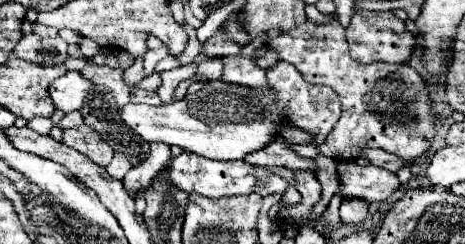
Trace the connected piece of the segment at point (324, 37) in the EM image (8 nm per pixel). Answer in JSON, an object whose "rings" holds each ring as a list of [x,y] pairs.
{"rings":[[[305,21],[289,33],[271,39],[251,57],[223,57],[221,79],[253,89],[263,89],[267,93],[267,71],[255,65],[257,55],[265,53],[267,49],[277,51],[281,61],[287,61],[295,69],[299,69],[307,82],[327,85],[341,97],[343,113],[333,131],[327,135],[325,143],[319,145],[321,155],[327,155],[335,161],[355,161],[361,149],[385,149],[413,161],[431,149],[431,143],[437,137],[435,123],[439,123],[439,115],[433,107],[429,91],[425,91],[423,77],[407,63],[363,65],[353,61],[345,39],[345,29],[339,21],[331,21],[325,25]]]}

